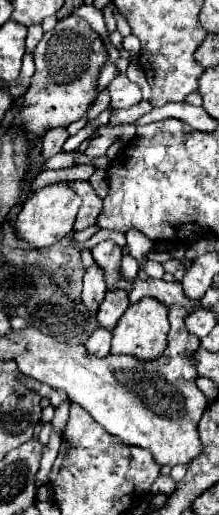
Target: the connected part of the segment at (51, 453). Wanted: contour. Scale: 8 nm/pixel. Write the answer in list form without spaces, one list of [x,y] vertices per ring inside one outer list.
[[[52,432],[50,442],[44,446],[44,452],[42,452],[42,462],[40,462],[40,470],[38,470],[38,486],[49,482],[48,475],[52,468],[52,462],[56,460],[58,448],[60,448],[60,438],[56,438],[56,432]]]

